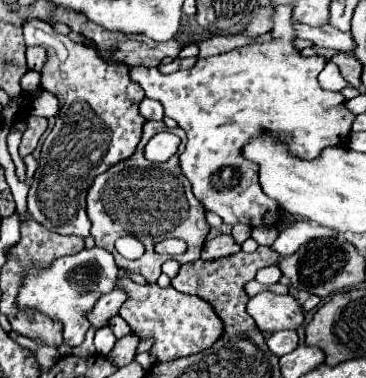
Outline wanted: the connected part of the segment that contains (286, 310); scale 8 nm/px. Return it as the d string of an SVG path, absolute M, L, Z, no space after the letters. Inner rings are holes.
M259 293L247 303L247 313L255 319L263 333L275 333L279 329L297 329L303 323L303 309L293 295Z

